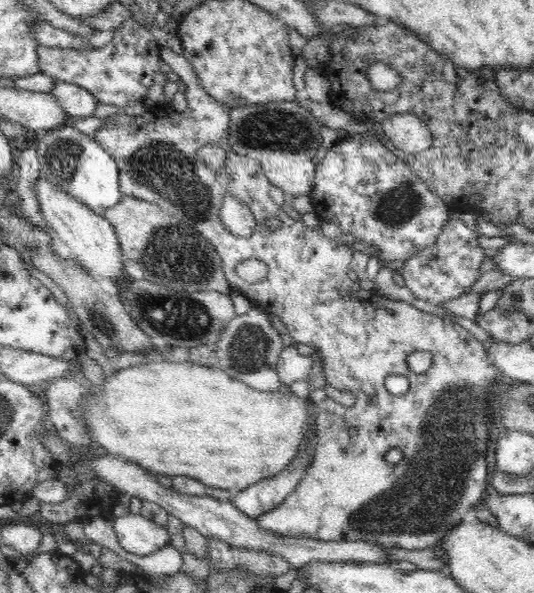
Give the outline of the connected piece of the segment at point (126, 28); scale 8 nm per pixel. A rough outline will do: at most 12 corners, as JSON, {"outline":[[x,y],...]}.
{"outline":[[133,16],[102,48],[38,45],[39,72],[102,104],[146,100],[160,46]]}

